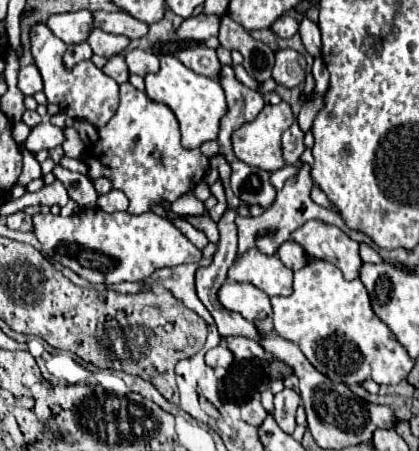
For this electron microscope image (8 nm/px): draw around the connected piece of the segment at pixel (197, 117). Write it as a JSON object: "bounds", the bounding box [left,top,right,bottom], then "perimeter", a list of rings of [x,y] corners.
{"bounds":[144,56,226,148],"perimeter":[[[162,56],[160,72],[150,74],[144,80],[146,80],[146,94],[154,102],[166,104],[176,114],[180,122],[184,148],[200,148],[204,142],[218,138],[220,120],[226,114],[226,98],[220,82],[192,72],[176,56]]]}

